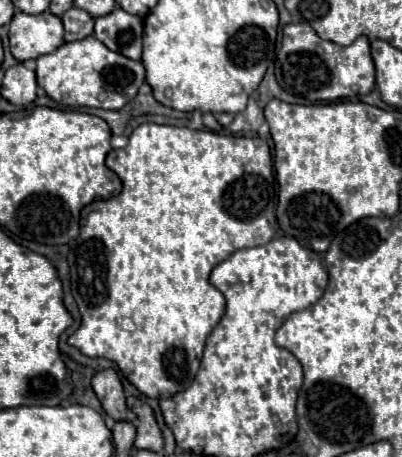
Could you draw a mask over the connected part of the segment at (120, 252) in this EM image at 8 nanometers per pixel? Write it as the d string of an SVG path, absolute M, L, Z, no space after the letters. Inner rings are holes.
M141 124L133 130L129 136L129 144L121 150L111 150L105 160L107 168L111 168L121 180L123 180L123 192L115 198L93 202L83 208L83 220L81 220L81 232L75 240L75 248L71 250L69 272L71 272L71 294L77 302L77 308L81 312L81 326L75 334L69 336L69 344L75 346L81 354L91 358L107 358L113 360L123 376L147 398L171 398L179 390L187 390L191 386L201 354L205 348L207 336L213 332L221 316L225 314L225 298L223 294L209 284L211 270L223 262L231 252L251 246L263 246L267 244L277 230L275 222L275 178L273 178L273 164L271 164L271 150L267 142L259 136L247 138L247 136L223 136L215 134L211 130L189 130L189 128L177 128L177 126L159 126L159 124Z

